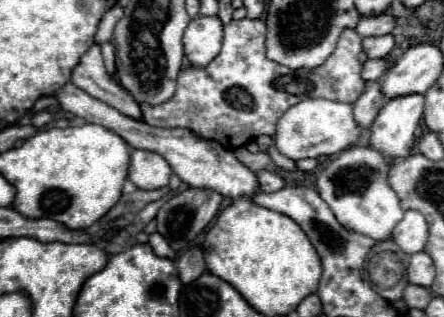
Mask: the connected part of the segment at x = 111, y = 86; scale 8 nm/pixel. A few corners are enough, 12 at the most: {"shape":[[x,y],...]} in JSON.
{"shape":[[98,43],[72,69],[90,97],[142,121],[138,103],[108,77]]}

